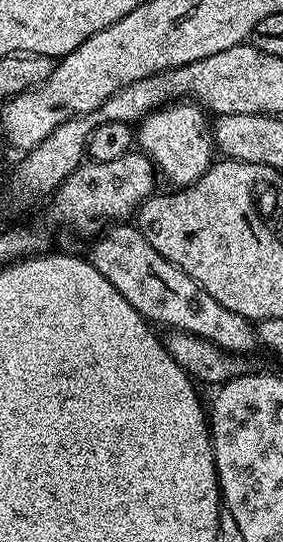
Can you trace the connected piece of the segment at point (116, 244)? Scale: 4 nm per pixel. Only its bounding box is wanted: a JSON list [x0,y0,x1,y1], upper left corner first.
[90,222,258,354]

